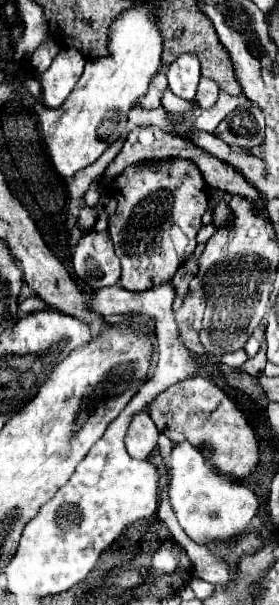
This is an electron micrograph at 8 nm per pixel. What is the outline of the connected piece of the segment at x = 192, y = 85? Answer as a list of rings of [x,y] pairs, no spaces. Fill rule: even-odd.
[[[182,54],[176,62],[166,72],[168,78],[168,88],[184,98],[184,100],[194,100],[198,82],[200,82],[200,62],[192,54]]]

